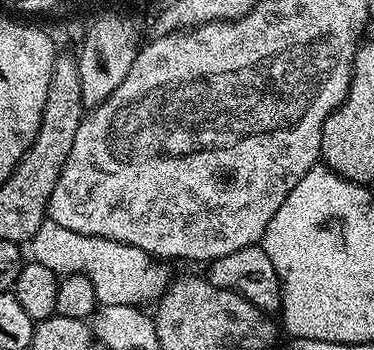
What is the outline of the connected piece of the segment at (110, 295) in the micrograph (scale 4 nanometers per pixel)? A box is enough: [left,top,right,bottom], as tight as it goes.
[29,219,169,306]

